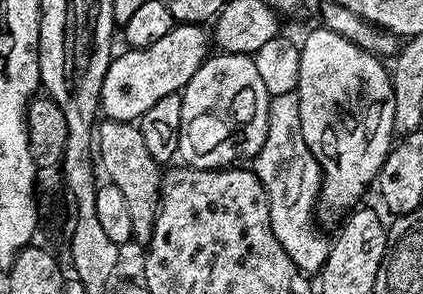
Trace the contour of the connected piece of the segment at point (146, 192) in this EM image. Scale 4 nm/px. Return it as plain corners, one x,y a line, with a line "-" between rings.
101,120
94,133
94,149
102,173
104,168
104,177
122,191
133,228
131,240
146,243
152,237
154,219
160,206
161,162
155,161
150,151
146,151
140,126
131,121

